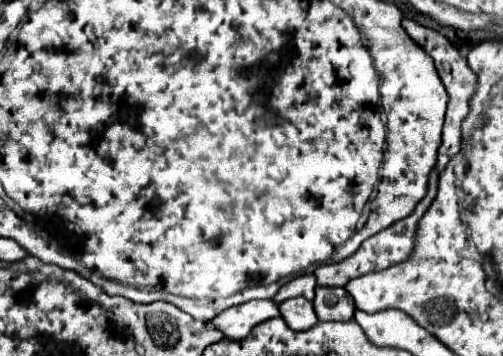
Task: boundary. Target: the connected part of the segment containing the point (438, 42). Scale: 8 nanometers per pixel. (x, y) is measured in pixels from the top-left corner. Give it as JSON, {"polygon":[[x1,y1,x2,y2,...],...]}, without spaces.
{"polygon":[[404,19,402,21,402,27,406,29,406,33,434,59,436,63,436,71,448,91,448,111,446,111,446,121,444,121,444,129,442,129,442,143,438,147,438,163,436,165,446,165,450,161,452,155,456,155,460,151,460,125,464,121,464,117,468,115,468,101,470,97,474,95,474,87,476,87,476,77,474,73,470,71,466,59,458,53,458,49,444,37,440,35,438,31,434,29,428,29,428,27,422,27,418,25,416,21,410,21,410,19]]}

